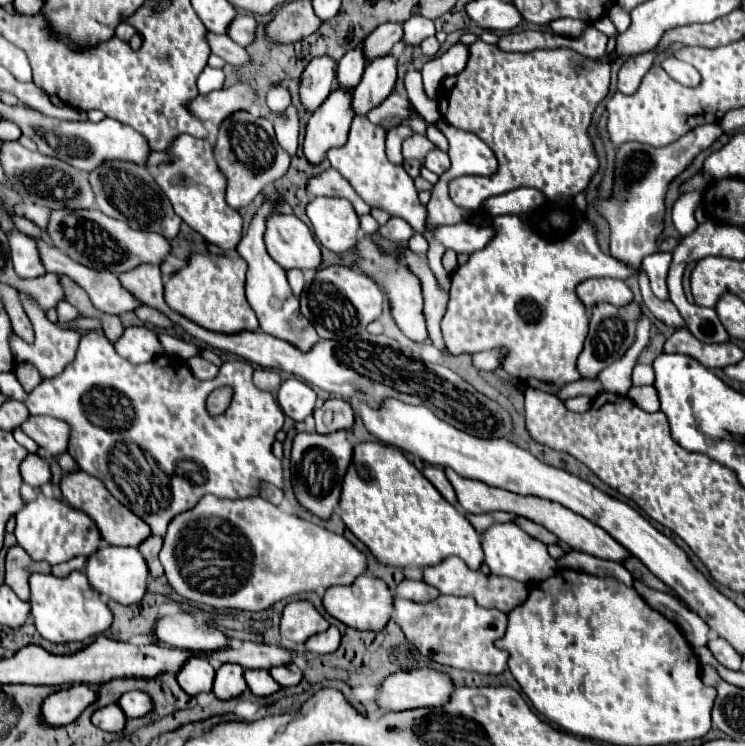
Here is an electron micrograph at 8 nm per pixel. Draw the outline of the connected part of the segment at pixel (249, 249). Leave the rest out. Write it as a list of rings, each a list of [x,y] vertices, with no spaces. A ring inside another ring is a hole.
[[[272,189],[270,195],[266,197],[266,203],[260,207],[258,215],[252,219],[248,233],[240,239],[240,243],[236,247],[238,255],[244,257],[246,263],[248,263],[246,297],[250,301],[250,305],[254,307],[256,315],[258,315],[258,321],[260,321],[260,329],[264,333],[274,335],[278,339],[284,339],[284,341],[292,343],[296,349],[300,349],[300,351],[310,351],[320,341],[320,337],[314,331],[312,323],[300,313],[300,305],[298,305],[298,299],[292,295],[286,271],[274,259],[270,259],[270,255],[266,253],[266,247],[264,247],[264,239],[262,239],[266,215],[270,215],[274,211],[274,205],[272,205],[274,199],[278,199],[278,197],[276,197],[276,193]]]

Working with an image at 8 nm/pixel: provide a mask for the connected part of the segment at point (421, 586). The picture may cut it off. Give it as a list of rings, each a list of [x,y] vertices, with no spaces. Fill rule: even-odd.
[[[404,579],[398,587],[396,587],[396,595],[410,599],[410,601],[430,601],[434,597],[440,595],[440,591],[436,587],[430,587],[424,581],[414,581],[414,579]]]

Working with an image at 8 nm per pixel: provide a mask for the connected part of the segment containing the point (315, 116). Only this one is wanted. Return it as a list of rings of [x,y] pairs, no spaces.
[[[334,89],[330,97],[310,115],[304,137],[304,155],[310,165],[320,165],[326,151],[332,147],[342,147],[348,139],[348,129],[352,123],[350,91]]]

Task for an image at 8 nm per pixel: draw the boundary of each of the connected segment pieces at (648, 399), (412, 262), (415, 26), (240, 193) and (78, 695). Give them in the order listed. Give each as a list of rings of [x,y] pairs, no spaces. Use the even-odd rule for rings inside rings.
[[[652,385],[648,387],[632,387],[628,391],[628,397],[638,403],[638,407],[642,407],[644,411],[658,411],[658,397]]]
[[[410,249],[402,251],[408,267],[414,271],[414,275],[420,279],[422,283],[422,295],[424,295],[424,319],[426,319],[426,327],[430,333],[432,343],[442,349],[442,333],[440,333],[440,321],[444,317],[446,311],[446,303],[448,303],[448,295],[442,293],[442,289],[438,287],[432,271],[428,269],[426,259],[414,255]]]
[[[410,17],[406,23],[404,23],[404,37],[402,37],[402,43],[404,45],[418,45],[422,39],[434,35],[436,29],[434,29],[434,23],[426,17]]]
[[[236,111],[220,123],[218,139],[214,145],[214,157],[218,167],[228,179],[226,201],[234,209],[242,209],[254,201],[254,197],[268,185],[280,179],[290,165],[290,155],[282,151],[274,137],[272,123],[266,117],[256,117],[248,111]]]
[[[72,685],[46,697],[46,703],[42,705],[42,719],[46,719],[46,723],[54,723],[56,727],[72,723],[96,699],[98,691],[92,685]]]

